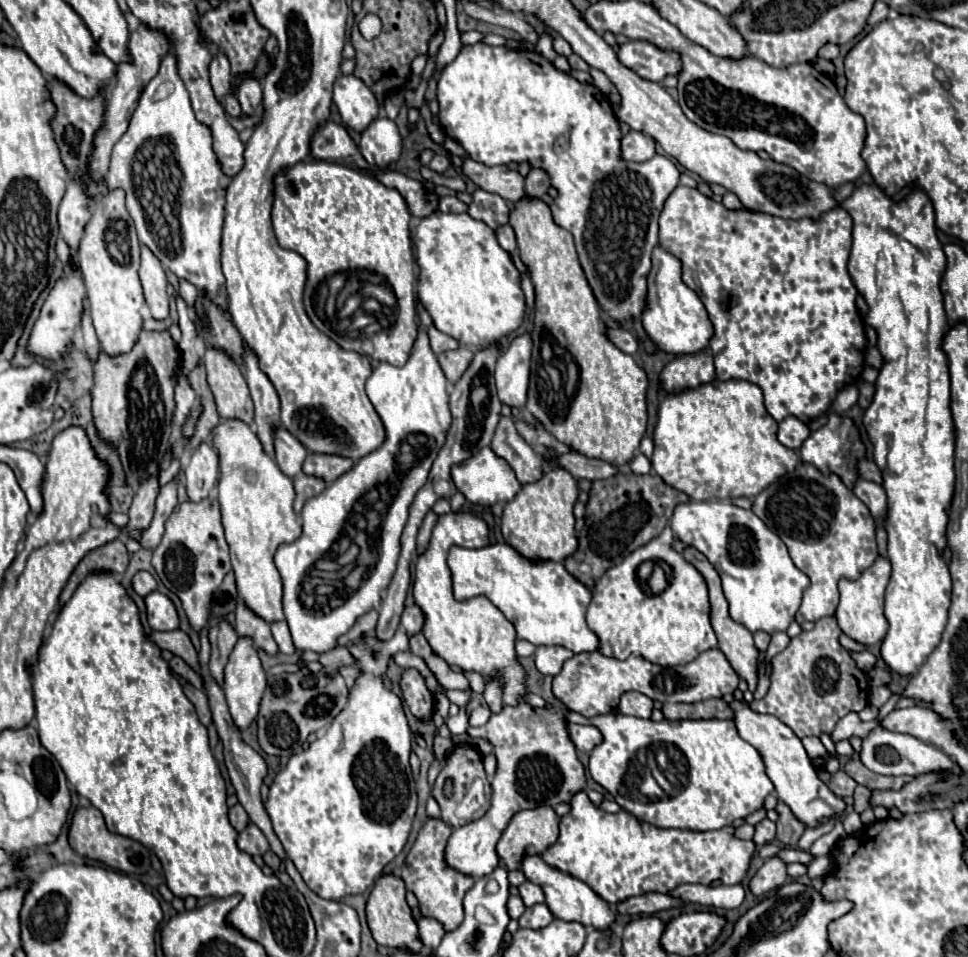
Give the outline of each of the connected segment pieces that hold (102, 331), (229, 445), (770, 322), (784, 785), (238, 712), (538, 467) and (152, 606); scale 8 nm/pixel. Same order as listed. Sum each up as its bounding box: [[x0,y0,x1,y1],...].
[[78,189,146,357],[214,421,302,623],[660,185,866,423],[730,699,844,827],[224,637,266,731],[490,415,544,485],[144,591,178,631]]

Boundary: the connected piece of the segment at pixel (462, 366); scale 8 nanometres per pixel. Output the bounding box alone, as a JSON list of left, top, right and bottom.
[438,345,474,383]

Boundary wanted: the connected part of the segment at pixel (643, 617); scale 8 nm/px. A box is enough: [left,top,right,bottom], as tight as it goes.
[586,527,718,667]

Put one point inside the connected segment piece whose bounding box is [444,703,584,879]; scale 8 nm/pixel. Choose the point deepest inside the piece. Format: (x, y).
(537, 765)

